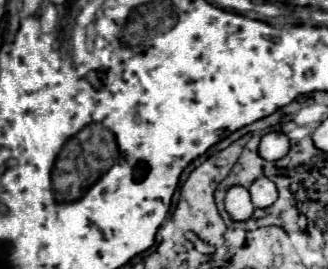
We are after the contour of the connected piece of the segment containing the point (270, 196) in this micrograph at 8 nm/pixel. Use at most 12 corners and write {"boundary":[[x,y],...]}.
{"boundary":[[268,177],[250,185],[252,203],[270,207],[276,199],[276,185]]}

